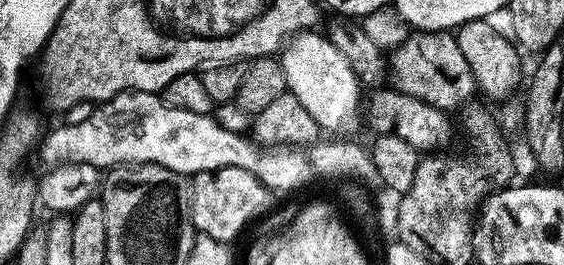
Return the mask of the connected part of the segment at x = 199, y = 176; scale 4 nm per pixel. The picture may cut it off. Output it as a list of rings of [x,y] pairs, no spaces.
[[[222,167],[216,171],[198,171],[190,180],[191,188],[191,224],[200,236],[208,235],[211,239],[235,239],[243,231],[243,226],[254,215],[259,215],[271,203],[272,192],[264,187],[263,182],[245,169]]]

